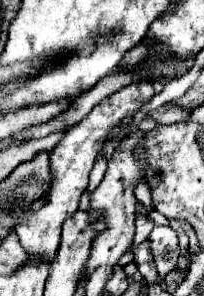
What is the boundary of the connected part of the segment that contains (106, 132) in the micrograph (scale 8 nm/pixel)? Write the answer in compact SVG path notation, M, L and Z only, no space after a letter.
M138 82L138 84L130 84L118 92L114 92L112 96L104 98L100 104L96 104L92 108L92 112L78 122L76 126L68 128L64 140L52 150L52 188L48 192L48 202L46 206L42 206L36 212L30 214L18 214L22 218L22 224L16 226L16 234L20 238L20 244L24 246L24 250L34 256L44 260L46 264L52 264L60 246L60 232L62 232L62 224L66 218L70 218L78 206L80 206L80 198L88 186L88 174L92 170L92 164L98 156L98 152L102 150L102 144L108 140L108 136L112 134L114 126L120 124L126 116L134 116L144 104L148 104L154 96L154 88L150 82Z

